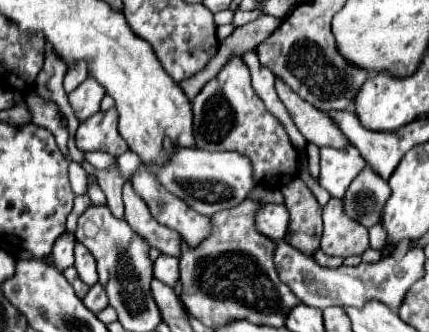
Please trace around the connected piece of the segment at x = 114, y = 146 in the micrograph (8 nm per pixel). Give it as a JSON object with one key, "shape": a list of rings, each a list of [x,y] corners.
{"shape":[[[111,108],[107,112],[97,112],[89,116],[85,124],[81,124],[77,130],[77,148],[83,152],[101,150],[113,156],[129,150],[127,142],[117,130],[117,110]]]}

